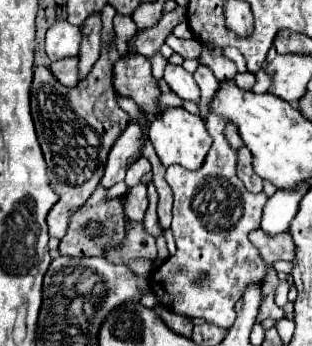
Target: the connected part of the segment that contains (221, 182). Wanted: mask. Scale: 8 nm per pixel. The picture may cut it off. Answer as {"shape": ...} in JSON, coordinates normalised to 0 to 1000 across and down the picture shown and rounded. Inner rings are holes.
{"shape":[[[670,327],[657,361],[683,396],[683,419],[651,477],[625,494],[574,477],[535,483],[529,517],[561,569],[548,668],[561,679],[567,731],[484,789],[478,824],[497,858],[510,858],[510,876],[554,905],[606,922],[644,916],[663,934],[728,951],[753,928],[747,882],[766,864],[766,847],[779,847],[779,824],[792,824],[792,812],[843,812],[849,801],[849,760],[792,679],[837,650],[837,610],[862,569],[843,552],[792,552],[779,523],[753,506],[753,431],[734,425],[715,390],[728,350]],[[644,789],[663,789],[670,801],[651,824],[625,824],[625,806]]]}

